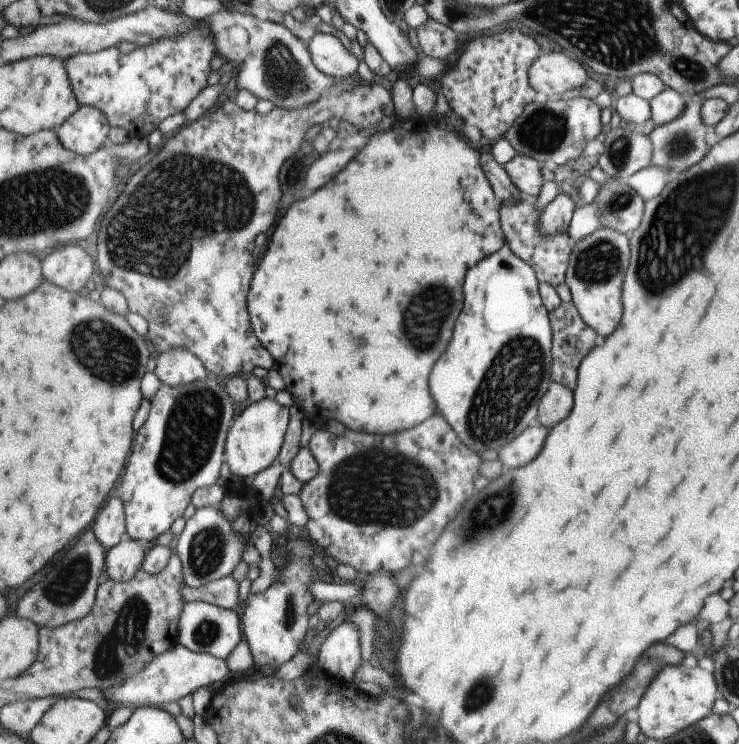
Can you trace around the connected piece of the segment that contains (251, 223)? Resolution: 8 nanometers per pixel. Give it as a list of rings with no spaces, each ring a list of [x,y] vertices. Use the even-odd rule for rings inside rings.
[[[369,84],[368,86],[356,86],[347,94],[342,94],[339,98],[336,94],[328,94],[319,98],[318,102],[313,102],[310,106],[299,106],[299,108],[288,107],[287,110],[273,110],[267,114],[259,114],[255,110],[243,110],[234,101],[227,100],[226,103],[213,110],[211,114],[199,118],[196,122],[188,123],[181,132],[177,132],[173,138],[169,138],[163,149],[155,156],[153,162],[149,162],[147,166],[143,166],[139,170],[139,174],[133,174],[133,178],[129,180],[129,184],[125,186],[125,192],[119,196],[119,200],[115,202],[115,206],[107,212],[101,232],[99,232],[99,244],[97,244],[97,257],[99,258],[99,275],[106,286],[113,286],[119,292],[125,294],[129,306],[133,312],[139,312],[141,316],[145,316],[151,326],[151,343],[155,355],[161,355],[171,348],[185,348],[191,350],[206,366],[206,370],[213,372],[216,376],[222,379],[235,377],[238,375],[248,377],[252,376],[252,370],[255,368],[267,369],[267,371],[277,368],[277,360],[270,351],[259,340],[258,335],[254,332],[250,320],[250,296],[249,288],[254,279],[255,272],[255,258],[251,254],[251,250],[255,250],[255,240],[259,234],[265,234],[271,230],[271,226],[275,224],[275,216],[279,212],[279,202],[281,202],[281,170],[283,164],[294,153],[299,152],[305,140],[305,134],[317,126],[317,124],[327,124],[328,120],[333,117],[342,117],[352,126],[360,129],[369,128],[375,124],[379,124],[385,116],[394,117],[397,119],[397,110],[393,106],[393,98],[391,92],[379,84]]]

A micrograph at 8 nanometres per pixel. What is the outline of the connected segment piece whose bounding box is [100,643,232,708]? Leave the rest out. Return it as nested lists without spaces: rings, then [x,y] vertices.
[[[180,643],[173,646],[167,653],[159,654],[150,665],[145,666],[139,674],[135,672],[131,678],[127,678],[123,684],[115,686],[115,688],[105,688],[100,690],[107,700],[111,700],[113,704],[120,706],[155,706],[162,707],[169,702],[181,700],[187,694],[192,695],[197,688],[207,686],[216,682],[222,684],[232,676],[226,660],[221,660],[213,654],[203,654],[188,650]]]

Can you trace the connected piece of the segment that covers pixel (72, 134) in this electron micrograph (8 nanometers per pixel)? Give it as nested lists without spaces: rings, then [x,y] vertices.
[[[91,106],[80,107],[56,129],[63,146],[79,155],[91,155],[102,149],[112,130],[107,114]]]

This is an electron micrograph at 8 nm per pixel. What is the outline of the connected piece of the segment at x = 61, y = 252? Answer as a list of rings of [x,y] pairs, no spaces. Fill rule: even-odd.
[[[79,243],[59,247],[44,256],[43,271],[44,279],[75,293],[81,292],[97,274],[93,258]]]

